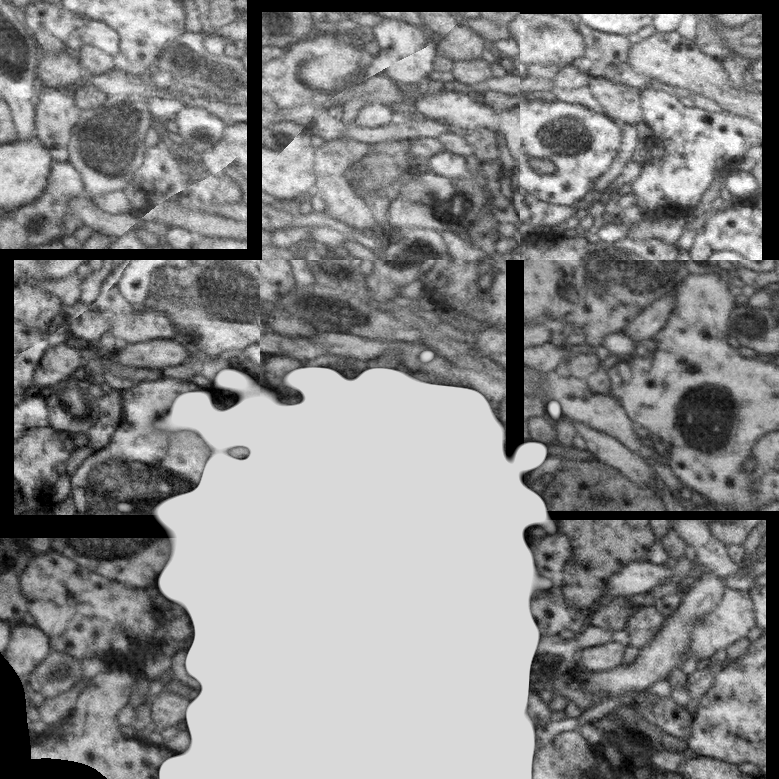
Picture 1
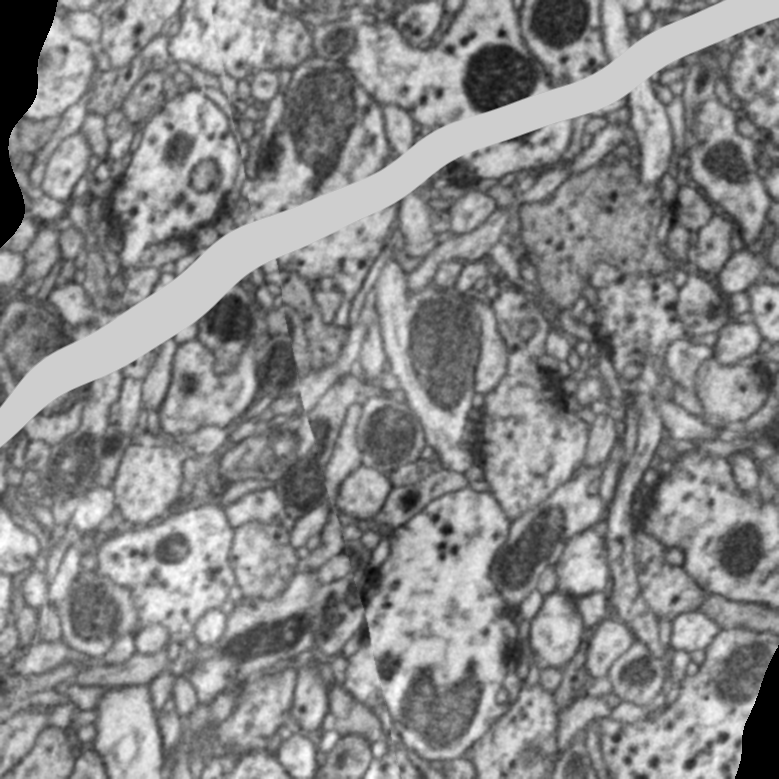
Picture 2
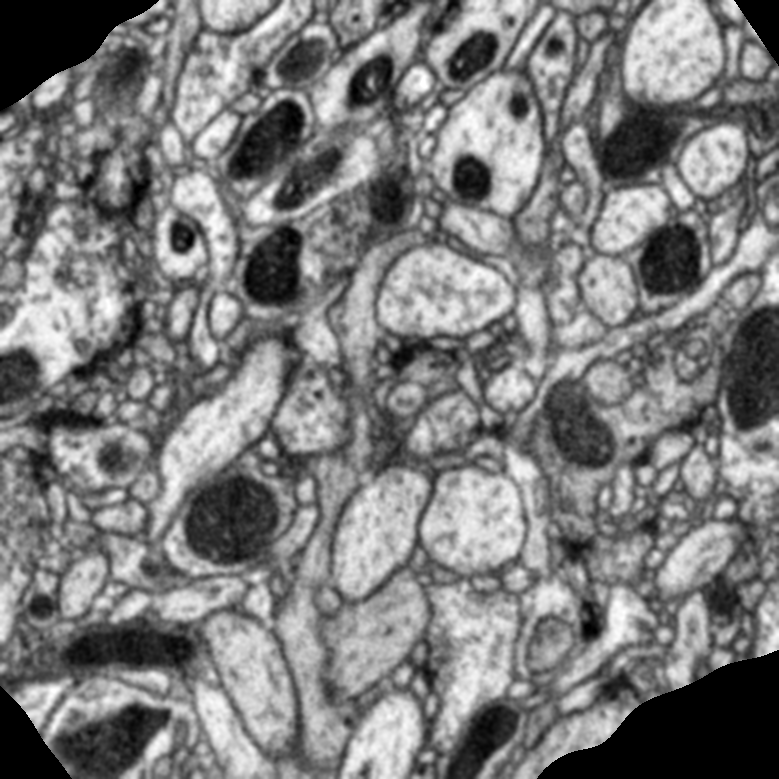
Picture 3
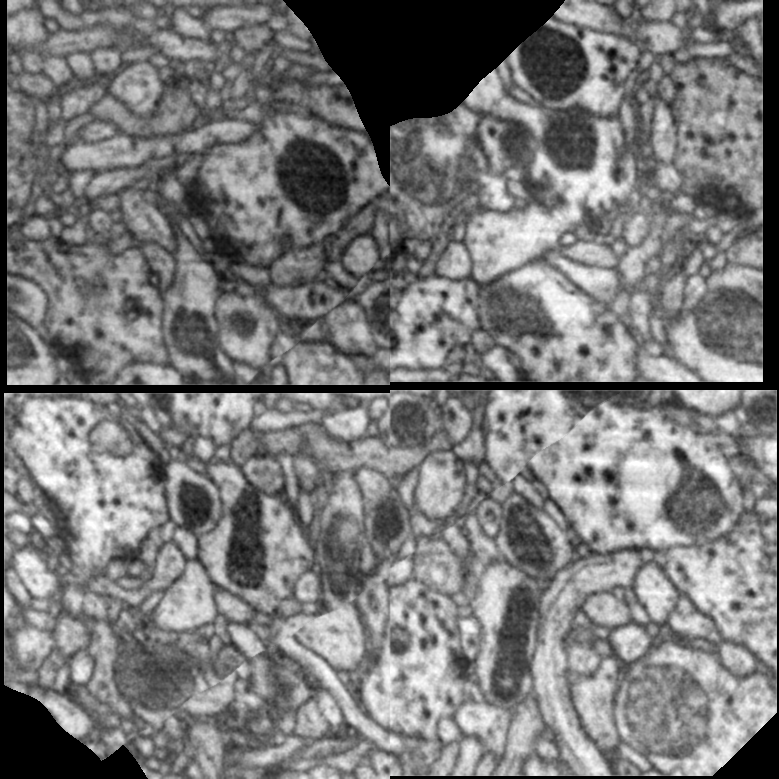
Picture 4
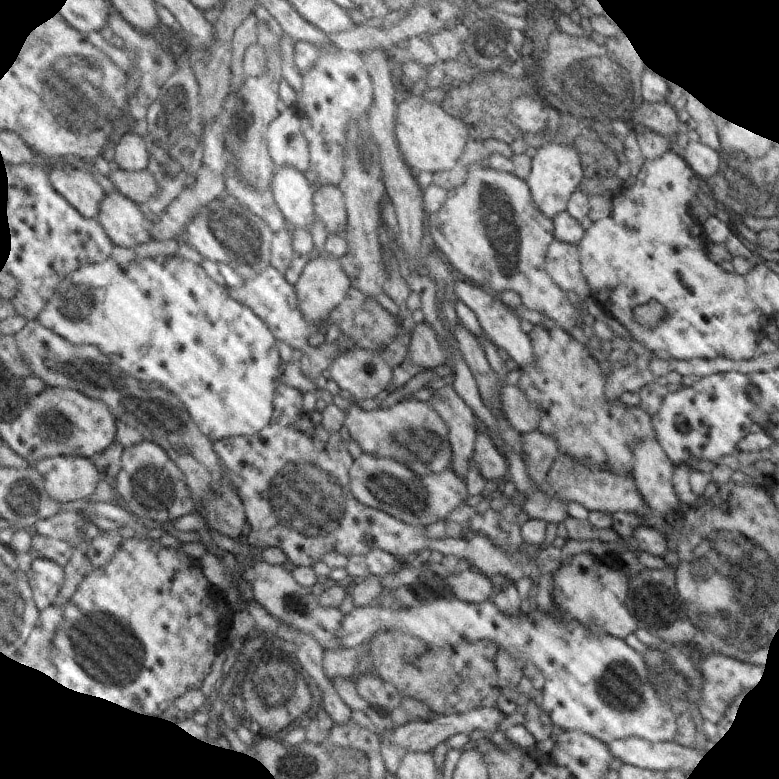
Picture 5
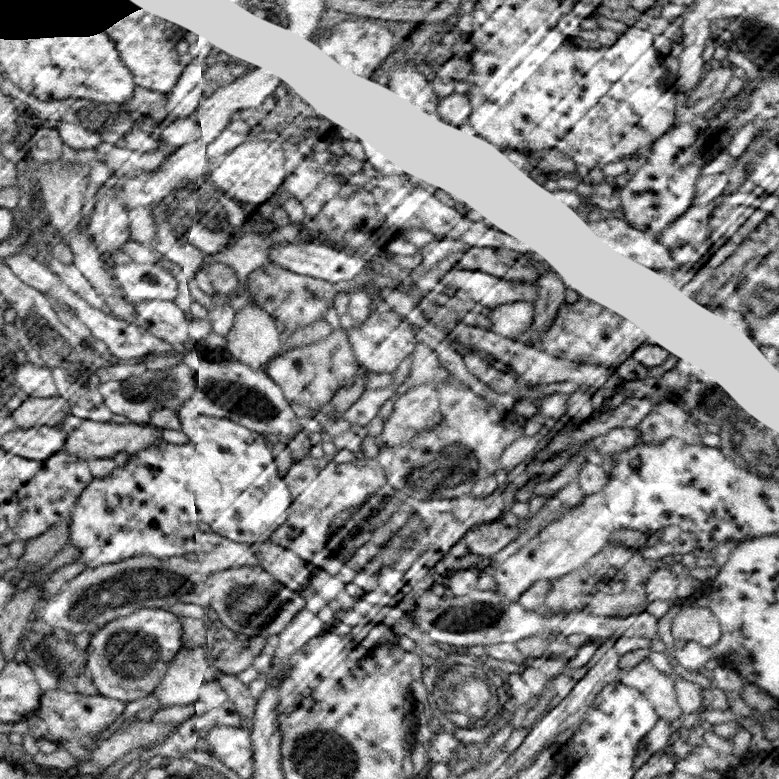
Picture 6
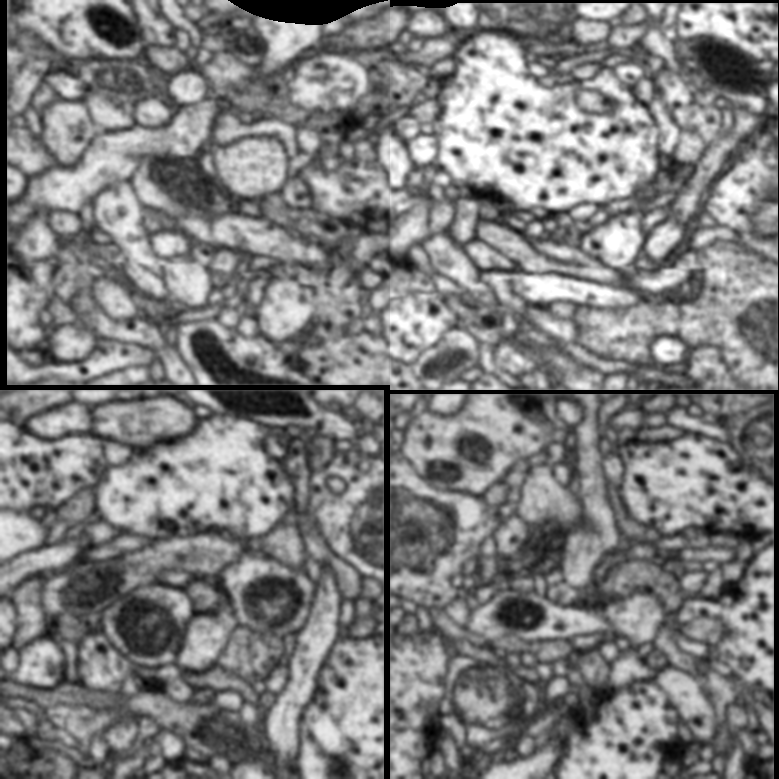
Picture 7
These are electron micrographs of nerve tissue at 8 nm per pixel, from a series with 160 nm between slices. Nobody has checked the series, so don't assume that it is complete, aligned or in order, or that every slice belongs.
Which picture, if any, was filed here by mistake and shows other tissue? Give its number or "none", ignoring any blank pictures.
3

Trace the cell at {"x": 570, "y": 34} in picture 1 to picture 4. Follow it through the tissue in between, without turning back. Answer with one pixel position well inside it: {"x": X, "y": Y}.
{"x": 35, "y": 571}

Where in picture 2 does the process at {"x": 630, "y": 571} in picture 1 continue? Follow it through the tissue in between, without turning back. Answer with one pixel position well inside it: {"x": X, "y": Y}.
{"x": 649, "y": 118}

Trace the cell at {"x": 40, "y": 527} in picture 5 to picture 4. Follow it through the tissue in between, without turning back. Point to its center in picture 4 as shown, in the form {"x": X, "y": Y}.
{"x": 311, "y": 299}

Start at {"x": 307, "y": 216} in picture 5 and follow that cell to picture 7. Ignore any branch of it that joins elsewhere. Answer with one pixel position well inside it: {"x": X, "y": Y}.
{"x": 119, "y": 212}

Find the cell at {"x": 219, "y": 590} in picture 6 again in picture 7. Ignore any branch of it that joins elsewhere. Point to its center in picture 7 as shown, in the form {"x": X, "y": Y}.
{"x": 267, "y": 596}

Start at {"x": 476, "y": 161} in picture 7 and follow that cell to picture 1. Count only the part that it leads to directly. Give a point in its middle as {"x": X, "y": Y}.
{"x": 583, "y": 144}

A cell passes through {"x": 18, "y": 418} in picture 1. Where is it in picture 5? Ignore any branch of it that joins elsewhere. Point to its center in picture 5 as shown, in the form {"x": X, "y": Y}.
{"x": 80, "y": 189}

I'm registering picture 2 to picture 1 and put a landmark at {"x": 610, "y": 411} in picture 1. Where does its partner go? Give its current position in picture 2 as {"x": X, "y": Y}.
{"x": 481, "y": 195}

